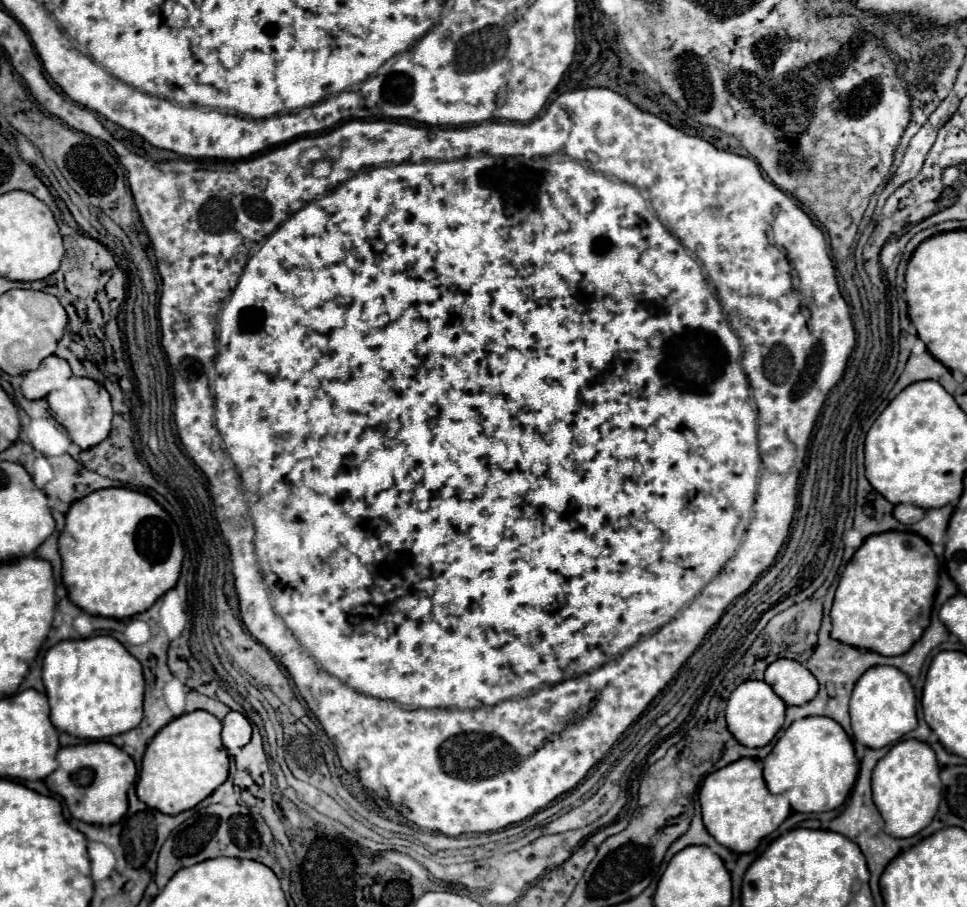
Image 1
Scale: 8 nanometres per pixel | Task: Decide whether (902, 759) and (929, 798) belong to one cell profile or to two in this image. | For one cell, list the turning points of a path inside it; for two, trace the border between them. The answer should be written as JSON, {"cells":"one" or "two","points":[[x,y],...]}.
{"cells":"one","points":[[917,778]]}

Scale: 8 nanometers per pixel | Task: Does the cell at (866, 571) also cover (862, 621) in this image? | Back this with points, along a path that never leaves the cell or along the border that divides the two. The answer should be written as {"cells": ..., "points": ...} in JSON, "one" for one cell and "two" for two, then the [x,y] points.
{"cells":"one","points":[[879,585]]}

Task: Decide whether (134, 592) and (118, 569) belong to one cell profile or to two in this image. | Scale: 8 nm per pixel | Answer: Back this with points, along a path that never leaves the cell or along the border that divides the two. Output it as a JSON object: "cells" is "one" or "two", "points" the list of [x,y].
{"cells":"one","points":[[142,585]]}

